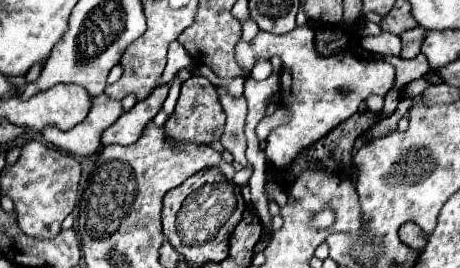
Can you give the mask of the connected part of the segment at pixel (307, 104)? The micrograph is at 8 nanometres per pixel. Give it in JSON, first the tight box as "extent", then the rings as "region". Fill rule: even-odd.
{"extent":[235,25,395,167],"region":[[[307,25],[295,27],[291,33],[285,33],[285,35],[271,35],[271,33],[259,31],[253,43],[239,41],[235,47],[235,57],[246,78],[250,76],[257,57],[273,57],[273,55],[279,55],[283,61],[283,67],[281,67],[283,107],[291,111],[291,121],[283,127],[277,127],[267,139],[267,147],[265,147],[267,159],[277,167],[285,167],[293,163],[301,149],[307,149],[307,145],[319,141],[341,121],[355,115],[359,105],[369,95],[381,93],[381,97],[385,97],[385,93],[393,87],[393,81],[395,81],[393,65],[387,63],[385,59],[363,61],[353,55],[321,57],[315,51],[311,29]]]}

